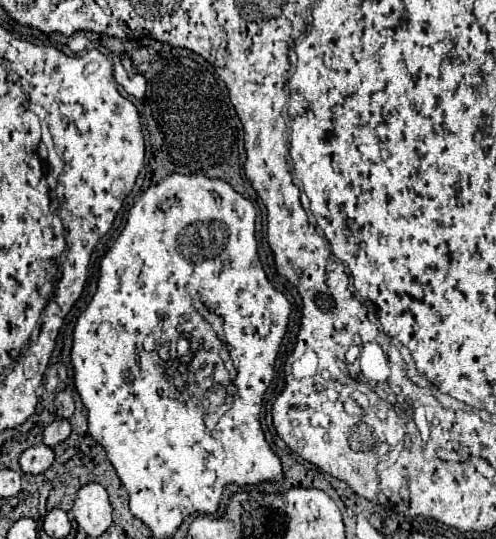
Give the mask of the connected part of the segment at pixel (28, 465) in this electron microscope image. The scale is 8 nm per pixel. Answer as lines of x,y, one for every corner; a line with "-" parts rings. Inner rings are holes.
36,444
20,456
20,466
26,474
40,474
54,462
54,450
46,444

